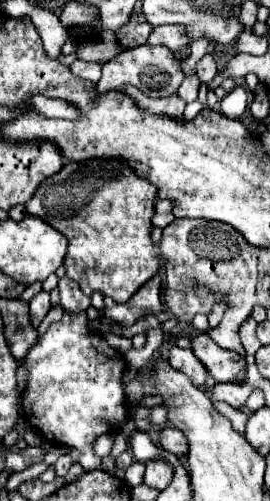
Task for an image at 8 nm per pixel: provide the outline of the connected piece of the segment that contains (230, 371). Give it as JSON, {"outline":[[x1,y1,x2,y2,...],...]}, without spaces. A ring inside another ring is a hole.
{"outline":[[207,333,193,337,193,353,219,383,239,383,237,375,247,369,245,359,239,353,221,349]]}

